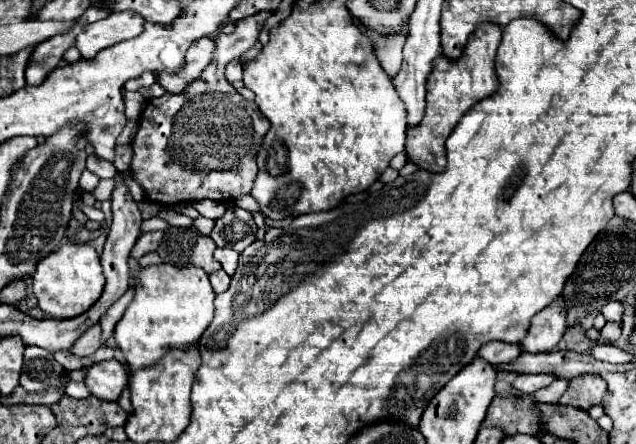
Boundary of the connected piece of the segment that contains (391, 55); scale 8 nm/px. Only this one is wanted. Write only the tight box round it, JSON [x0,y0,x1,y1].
[357,20,409,78]

